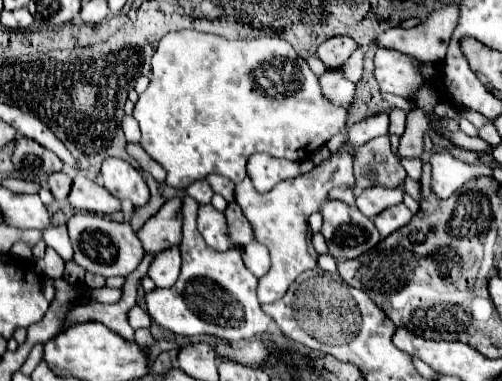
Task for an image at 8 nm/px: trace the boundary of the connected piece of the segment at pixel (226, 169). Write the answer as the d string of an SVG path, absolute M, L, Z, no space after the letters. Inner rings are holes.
M196 30L168 32L154 56L152 56L152 78L150 86L140 94L134 104L134 118L140 124L142 148L160 162L168 176L166 184L184 190L194 180L206 178L208 174L220 174L232 182L240 182L246 176L246 162L254 152L266 152L274 158L302 160L310 158L314 150L324 146L334 134L346 128L352 104L336 106L322 96L318 78L300 58L294 48L282 38L258 38L258 40L228 40L216 34L204 34ZM272 60L290 60L296 64L300 78L294 92L266 94L256 80L256 70L264 70Z

